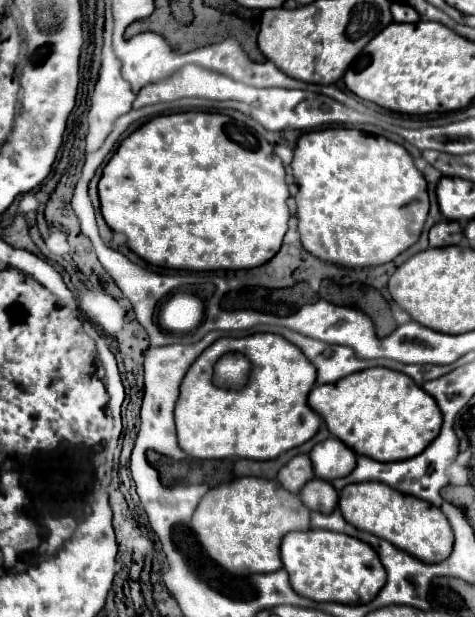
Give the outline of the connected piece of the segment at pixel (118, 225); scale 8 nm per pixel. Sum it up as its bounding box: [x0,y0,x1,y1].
[98,113,290,271]

